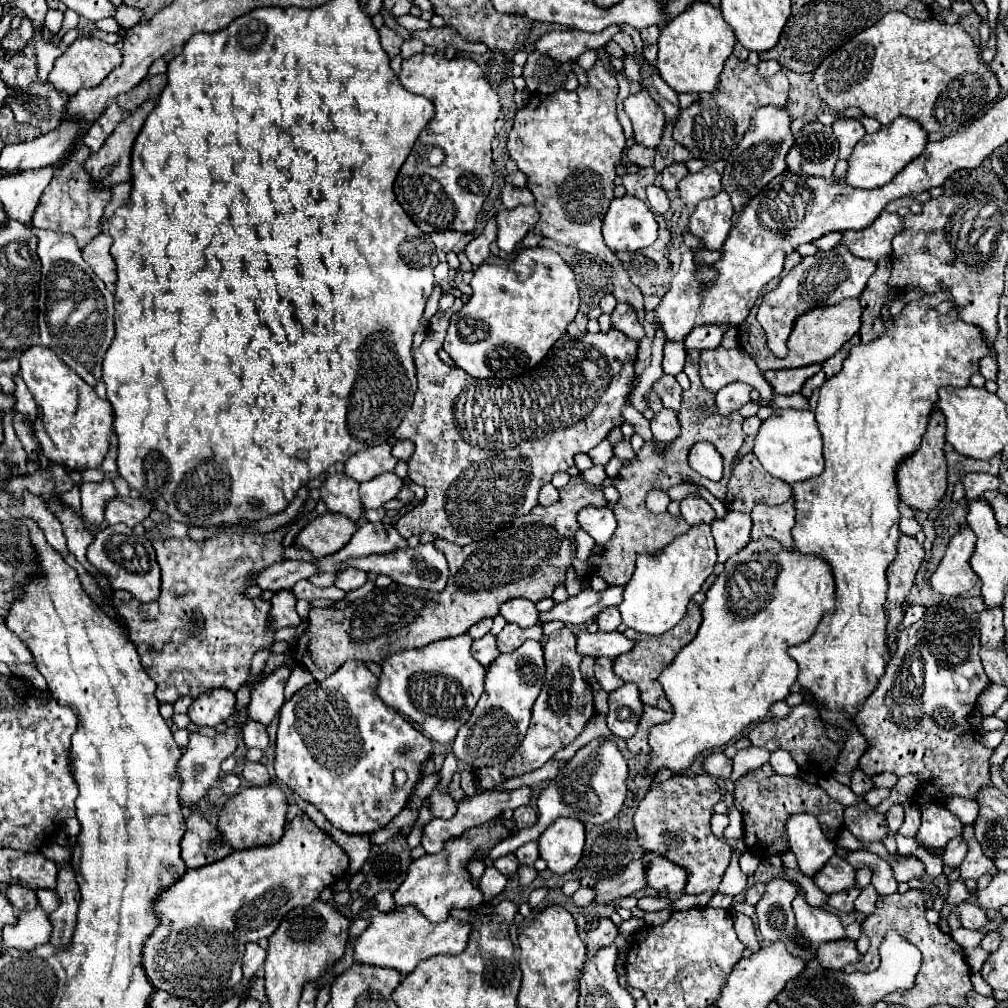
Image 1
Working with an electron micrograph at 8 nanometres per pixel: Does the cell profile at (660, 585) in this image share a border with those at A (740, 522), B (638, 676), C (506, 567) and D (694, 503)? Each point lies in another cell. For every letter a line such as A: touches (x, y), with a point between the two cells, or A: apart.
A: touches (714, 542)
B: touches (664, 631)
C: apart
D: touches (700, 523)

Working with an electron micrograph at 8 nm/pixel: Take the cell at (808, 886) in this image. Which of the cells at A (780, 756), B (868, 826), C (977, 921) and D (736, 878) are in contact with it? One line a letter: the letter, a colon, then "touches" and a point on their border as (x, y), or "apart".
A: apart
B: apart
C: apart
D: apart

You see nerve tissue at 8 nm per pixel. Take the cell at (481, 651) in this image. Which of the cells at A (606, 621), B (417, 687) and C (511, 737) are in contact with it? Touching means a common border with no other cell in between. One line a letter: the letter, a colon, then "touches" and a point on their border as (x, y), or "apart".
A: apart
B: touches (474, 657)
C: touches (493, 660)

